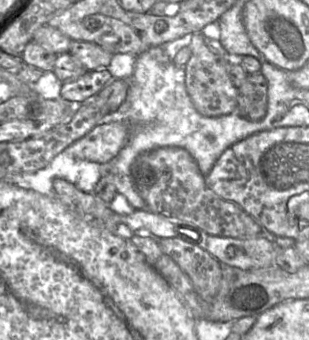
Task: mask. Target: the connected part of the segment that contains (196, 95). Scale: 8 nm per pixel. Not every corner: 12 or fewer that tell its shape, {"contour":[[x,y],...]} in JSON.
{"contour":[[192,35],[187,93],[203,116],[235,112],[231,56],[215,40]]}

